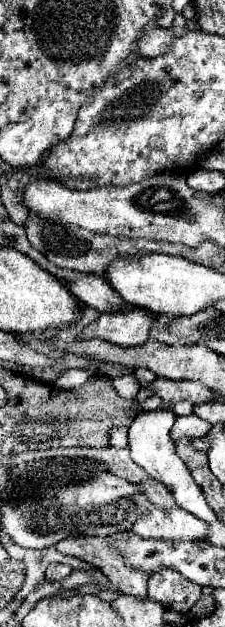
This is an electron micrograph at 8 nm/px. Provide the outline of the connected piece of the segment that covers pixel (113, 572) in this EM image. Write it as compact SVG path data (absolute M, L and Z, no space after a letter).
M68 536L56 544L56 550L92 562L98 570L102 570L110 578L114 590L136 598L146 596L148 576L138 570L130 570L122 562L122 558L118 558L118 552L114 550L114 538Z

